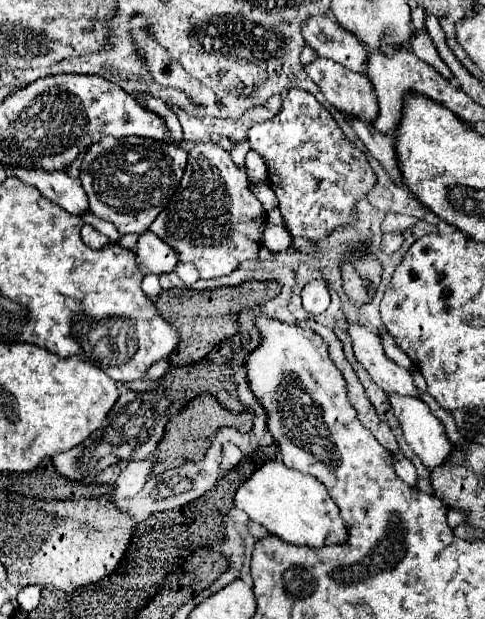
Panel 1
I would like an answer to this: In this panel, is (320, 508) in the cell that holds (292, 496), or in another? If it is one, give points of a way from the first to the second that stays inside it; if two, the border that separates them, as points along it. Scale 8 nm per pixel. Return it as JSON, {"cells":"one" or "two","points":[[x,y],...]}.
{"cells":"one","points":[[307,500]]}

